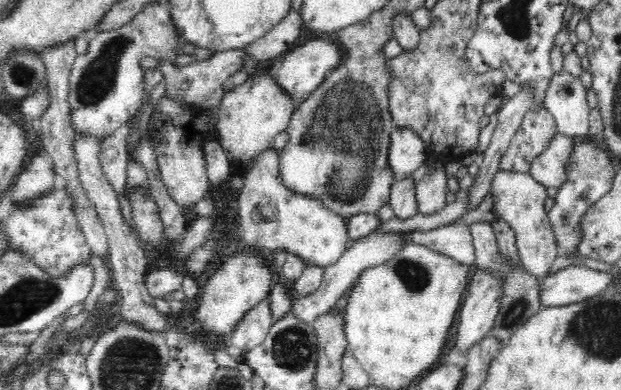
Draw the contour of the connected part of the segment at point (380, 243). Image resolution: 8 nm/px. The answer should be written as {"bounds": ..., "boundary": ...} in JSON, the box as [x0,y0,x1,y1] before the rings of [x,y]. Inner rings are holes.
{"bounds":[291,231,405,323],"boundary":[[[374,231],[368,234],[368,236],[352,240],[349,247],[343,252],[343,255],[336,261],[336,264],[332,264],[332,266],[324,270],[322,282],[314,292],[305,297],[295,296],[291,299],[291,313],[300,322],[312,323],[317,316],[334,307],[336,302],[344,296],[344,291],[356,281],[356,278],[360,276],[360,272],[364,268],[372,268],[376,264],[388,262],[405,245],[404,232]]]}

